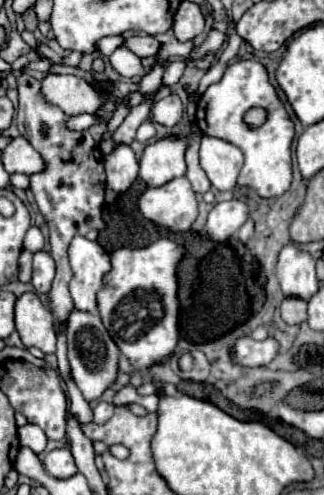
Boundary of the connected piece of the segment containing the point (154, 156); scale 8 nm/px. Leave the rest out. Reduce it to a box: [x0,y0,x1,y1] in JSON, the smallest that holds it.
[139,138,187,188]

